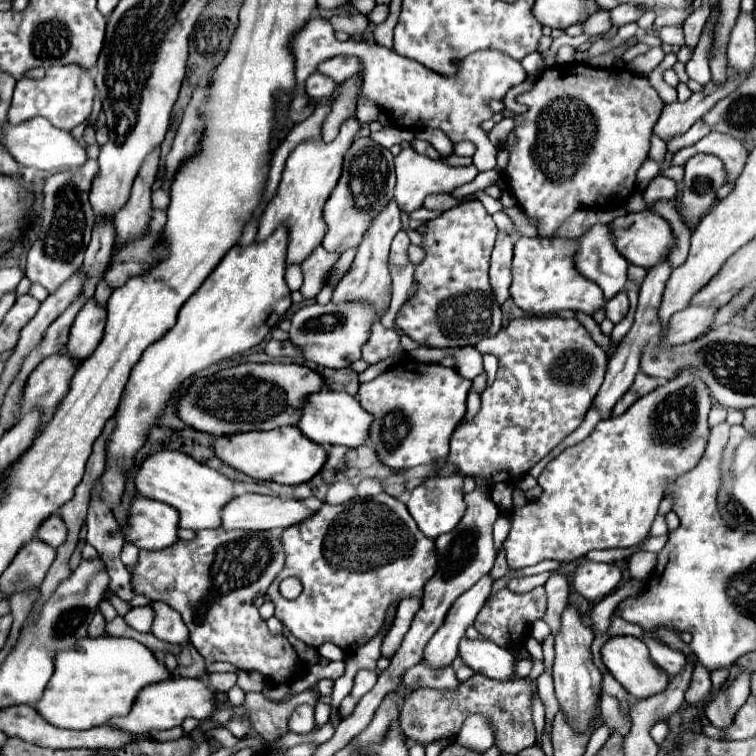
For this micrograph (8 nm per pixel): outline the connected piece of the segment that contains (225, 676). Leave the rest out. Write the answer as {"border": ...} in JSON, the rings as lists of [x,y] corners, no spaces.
{"border":[[[210,673],[208,685],[216,693],[228,693],[236,685],[236,675],[234,673]]]}

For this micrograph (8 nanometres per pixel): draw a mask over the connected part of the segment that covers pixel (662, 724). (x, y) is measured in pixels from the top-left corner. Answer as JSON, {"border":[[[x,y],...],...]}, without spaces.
{"border":[[[664,719],[664,721],[658,721],[654,727],[652,727],[652,739],[656,741],[656,743],[662,743],[664,739],[666,739],[666,735],[668,735],[668,731],[670,731],[670,727],[668,727],[668,721]]]}

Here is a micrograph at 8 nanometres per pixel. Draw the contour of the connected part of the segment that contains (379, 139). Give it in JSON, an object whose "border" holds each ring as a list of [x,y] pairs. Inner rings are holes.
{"border":[[[388,127],[388,129],[382,129],[378,133],[372,133],[370,137],[378,145],[390,149],[392,145],[398,145],[402,141],[412,141],[414,139],[414,133],[412,131],[406,131],[406,129],[400,129],[400,127]]]}

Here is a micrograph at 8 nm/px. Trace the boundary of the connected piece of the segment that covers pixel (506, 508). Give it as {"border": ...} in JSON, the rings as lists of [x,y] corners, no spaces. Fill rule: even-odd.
{"border":[[[500,483],[500,485],[492,487],[492,501],[504,513],[510,513],[510,509],[512,509],[512,491],[514,491],[514,487],[510,483]]]}

